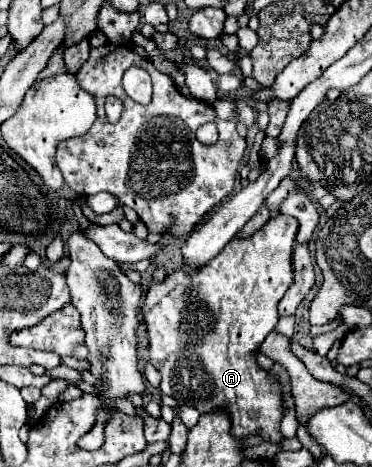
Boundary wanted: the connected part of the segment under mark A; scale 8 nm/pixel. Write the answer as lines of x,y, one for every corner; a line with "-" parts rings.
283,214
271,216
267,224
255,230
249,238
231,238
217,258
207,262
207,266
199,266
195,272
187,272
179,266
163,282
151,282
141,304
141,322
149,336
149,360
161,372
161,392
173,396
179,404
195,406
201,414
227,408
233,422
231,432
235,436
257,434
271,442
281,442
279,382
257,366
253,352
275,328
279,320
277,304
293,282
291,252
297,230
299,222
295,218

